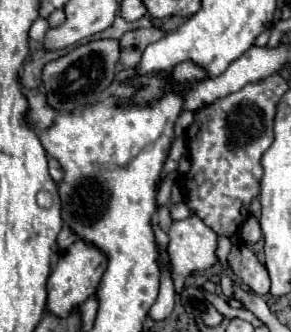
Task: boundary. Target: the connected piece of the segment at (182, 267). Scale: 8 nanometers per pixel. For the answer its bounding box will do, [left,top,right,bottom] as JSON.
[167,215,219,294]

